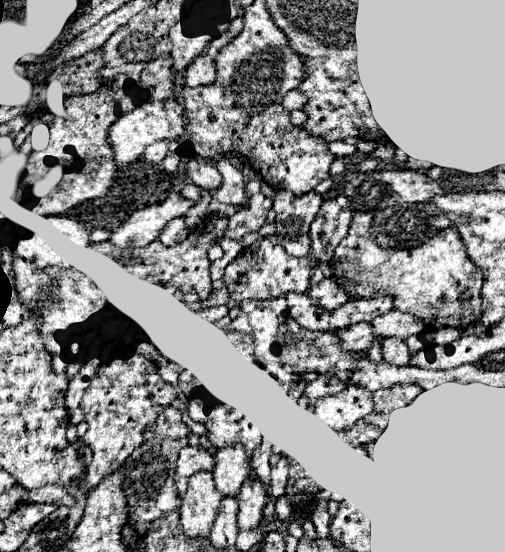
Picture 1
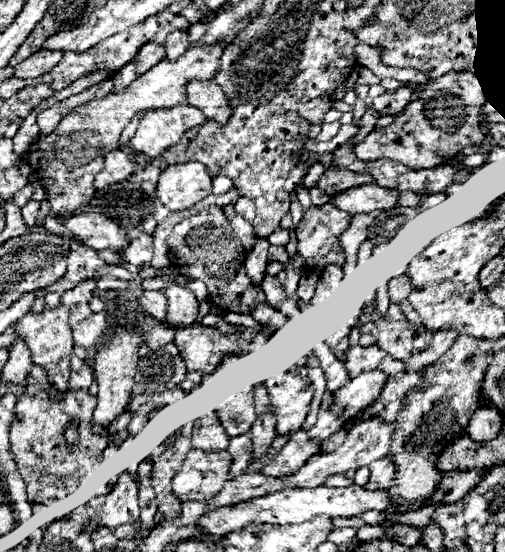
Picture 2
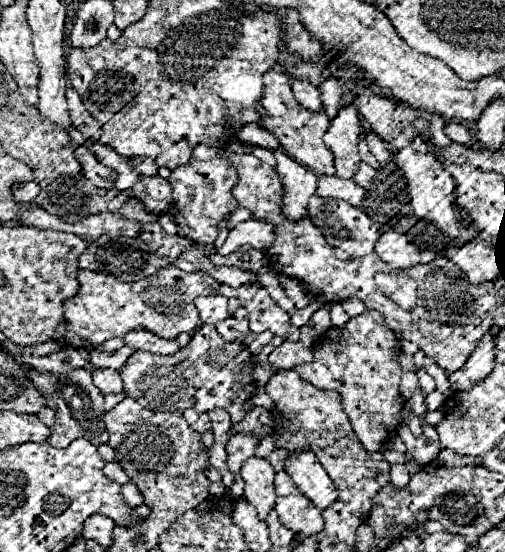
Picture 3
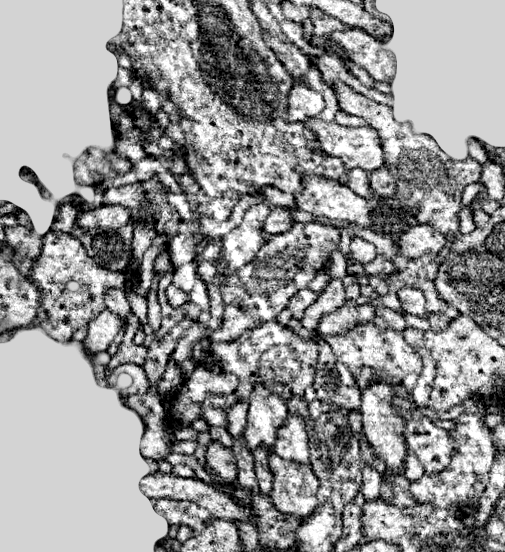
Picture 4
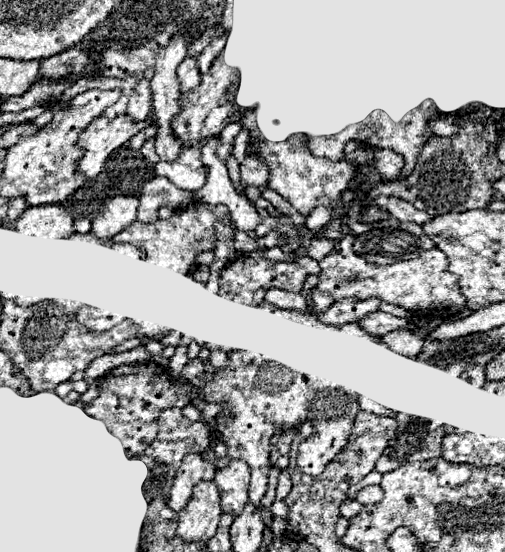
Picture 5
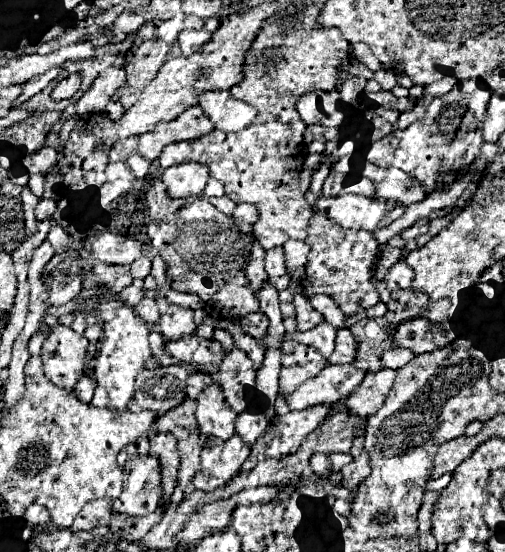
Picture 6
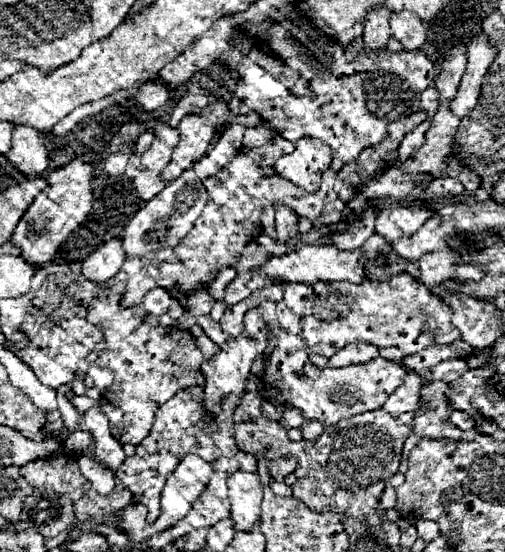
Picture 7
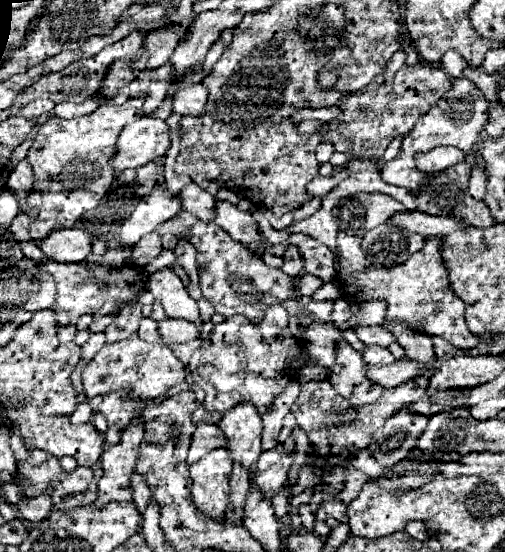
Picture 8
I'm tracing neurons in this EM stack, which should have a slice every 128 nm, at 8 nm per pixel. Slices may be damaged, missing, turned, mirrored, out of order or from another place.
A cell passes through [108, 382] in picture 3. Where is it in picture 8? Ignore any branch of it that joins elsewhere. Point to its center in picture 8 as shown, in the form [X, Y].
[373, 355]

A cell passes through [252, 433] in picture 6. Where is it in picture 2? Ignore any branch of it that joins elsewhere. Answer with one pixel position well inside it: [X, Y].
[242, 448]

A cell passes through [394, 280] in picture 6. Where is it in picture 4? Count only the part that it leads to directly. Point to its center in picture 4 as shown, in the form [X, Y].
[114, 301]

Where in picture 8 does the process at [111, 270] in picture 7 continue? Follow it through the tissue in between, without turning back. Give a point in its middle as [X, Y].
[158, 206]

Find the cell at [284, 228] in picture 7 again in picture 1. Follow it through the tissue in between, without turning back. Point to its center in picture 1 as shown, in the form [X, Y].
[247, 111]

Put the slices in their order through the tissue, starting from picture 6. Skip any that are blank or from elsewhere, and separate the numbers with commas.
6, 2, 4, 8, 1, 5, 3, 7

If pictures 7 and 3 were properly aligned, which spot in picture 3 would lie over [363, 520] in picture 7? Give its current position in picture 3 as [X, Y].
[143, 515]

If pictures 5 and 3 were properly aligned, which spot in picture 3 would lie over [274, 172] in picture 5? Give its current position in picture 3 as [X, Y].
[233, 188]

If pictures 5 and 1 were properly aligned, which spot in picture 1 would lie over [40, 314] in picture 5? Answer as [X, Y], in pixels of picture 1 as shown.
[47, 281]

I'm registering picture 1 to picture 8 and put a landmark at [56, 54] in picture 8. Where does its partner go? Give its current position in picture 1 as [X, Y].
[81, 34]

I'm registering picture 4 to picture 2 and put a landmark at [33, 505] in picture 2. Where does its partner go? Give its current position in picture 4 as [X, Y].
[472, 512]

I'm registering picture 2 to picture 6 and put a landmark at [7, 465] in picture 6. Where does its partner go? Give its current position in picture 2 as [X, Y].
[8, 459]

